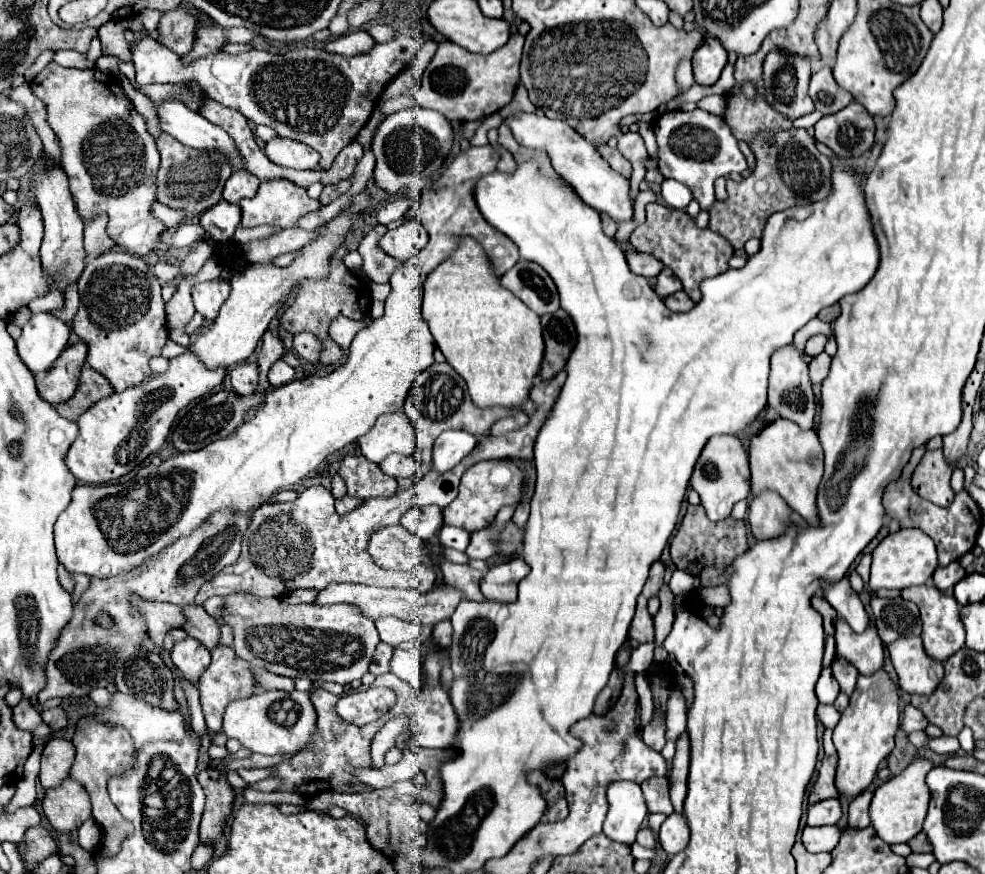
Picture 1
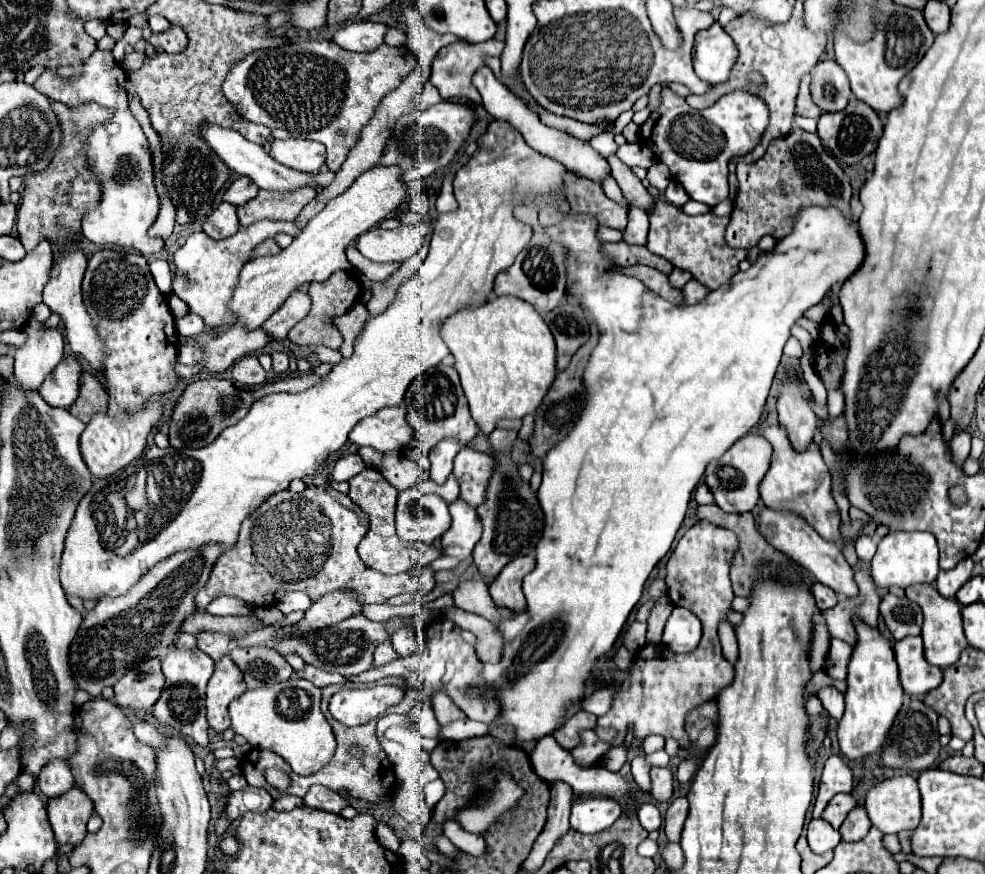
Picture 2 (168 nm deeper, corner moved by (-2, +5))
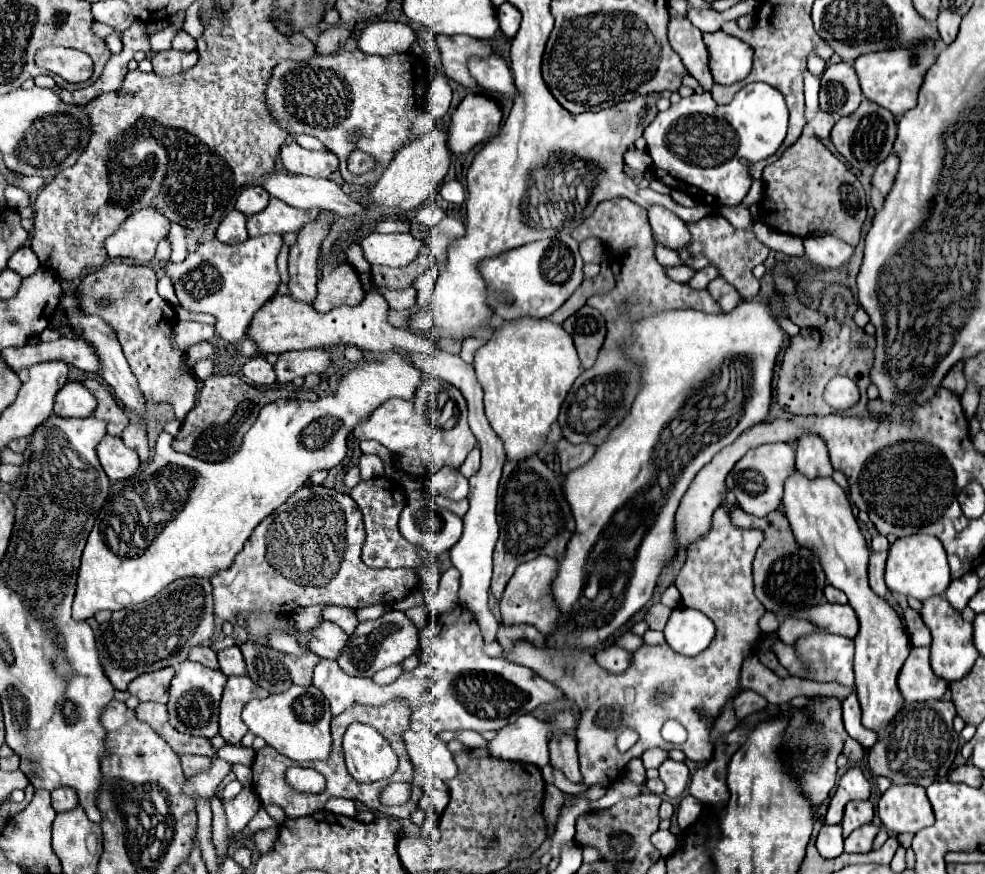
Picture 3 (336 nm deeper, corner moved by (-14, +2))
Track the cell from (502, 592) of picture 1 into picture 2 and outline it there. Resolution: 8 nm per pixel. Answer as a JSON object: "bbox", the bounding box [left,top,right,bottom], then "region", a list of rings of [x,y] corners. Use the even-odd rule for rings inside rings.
{"bbox":[490,555,536,613],"region":[[[526,555],[526,557],[516,557],[514,561],[510,561],[500,575],[490,583],[490,593],[492,599],[498,605],[504,605],[506,609],[514,611],[514,613],[524,613],[526,609],[526,599],[522,593],[522,579],[524,575],[528,575],[536,565],[534,555]]]}

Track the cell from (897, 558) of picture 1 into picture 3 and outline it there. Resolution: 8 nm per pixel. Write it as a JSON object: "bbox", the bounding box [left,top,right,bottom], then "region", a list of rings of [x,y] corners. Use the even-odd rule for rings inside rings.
{"bbox":[886,534,950,600],"region":[[[912,534],[906,538],[898,538],[890,546],[888,562],[886,562],[886,586],[892,592],[926,600],[930,596],[944,594],[948,584],[950,584],[950,568],[946,560],[946,550],[936,536]]]}

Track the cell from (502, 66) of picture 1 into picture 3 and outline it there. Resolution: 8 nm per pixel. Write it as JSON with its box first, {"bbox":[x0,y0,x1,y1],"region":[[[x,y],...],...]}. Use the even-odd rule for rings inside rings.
{"bbox":[436,36,488,88],"region":[[[436,36],[436,44],[440,48],[444,74],[466,88],[476,88],[478,82],[468,70],[468,60],[488,56],[488,46],[470,36]]]}

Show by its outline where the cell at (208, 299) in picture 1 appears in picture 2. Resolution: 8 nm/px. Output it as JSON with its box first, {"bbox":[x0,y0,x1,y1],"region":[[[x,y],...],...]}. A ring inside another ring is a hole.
{"bbox":[172,221,296,327],"region":[[[258,221],[250,227],[240,227],[236,235],[228,239],[214,241],[204,231],[192,233],[186,243],[174,253],[174,281],[172,293],[180,297],[192,313],[200,315],[208,327],[222,327],[232,325],[232,311],[228,309],[228,301],[238,285],[240,269],[246,261],[250,261],[252,249],[256,249],[264,239],[274,237],[276,233],[288,233],[296,237],[296,223],[294,221]]]}

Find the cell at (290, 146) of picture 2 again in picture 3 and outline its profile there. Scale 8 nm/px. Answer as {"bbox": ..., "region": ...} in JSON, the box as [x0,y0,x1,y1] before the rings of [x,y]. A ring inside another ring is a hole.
{"bbox":[280,142,338,178],"region":[[[296,142],[284,144],[280,152],[282,164],[288,172],[292,174],[306,174],[306,176],[316,176],[316,178],[328,178],[334,170],[338,170],[338,158],[336,154],[328,150],[306,150],[298,146]]]}

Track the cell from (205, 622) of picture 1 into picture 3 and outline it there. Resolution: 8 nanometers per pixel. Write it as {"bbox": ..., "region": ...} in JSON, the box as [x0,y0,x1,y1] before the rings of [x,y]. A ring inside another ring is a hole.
{"bbox":[218,646,246,676],"region":[[[230,646],[230,648],[220,650],[218,652],[218,664],[226,676],[246,674],[246,664],[244,664],[244,658],[242,658],[242,652],[238,646]]]}

